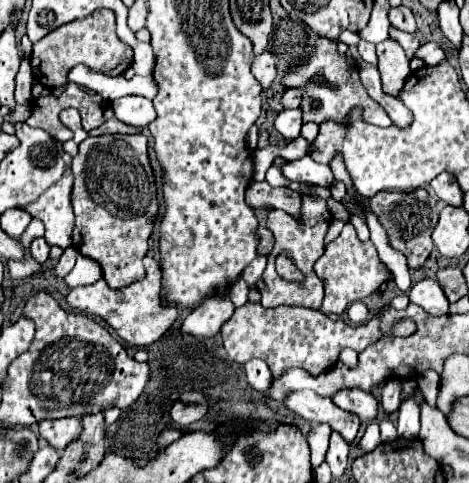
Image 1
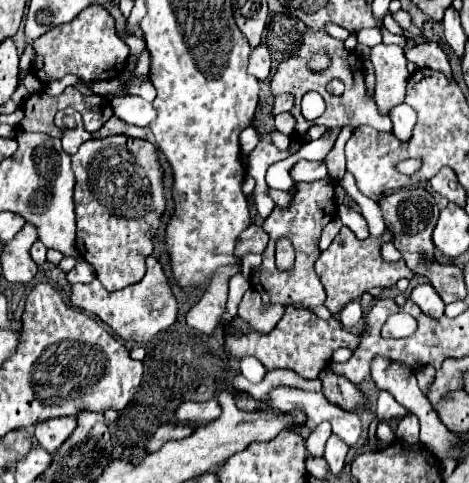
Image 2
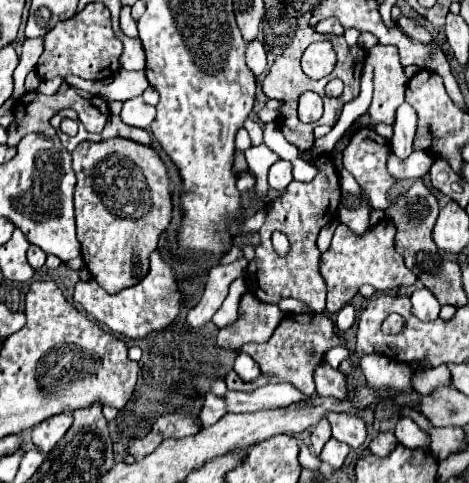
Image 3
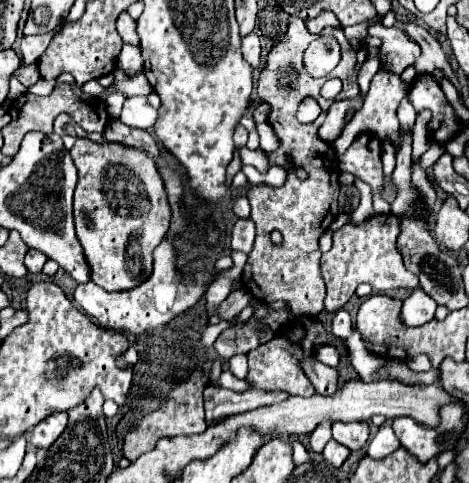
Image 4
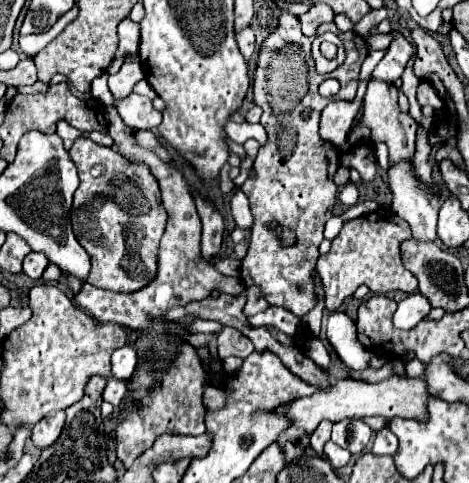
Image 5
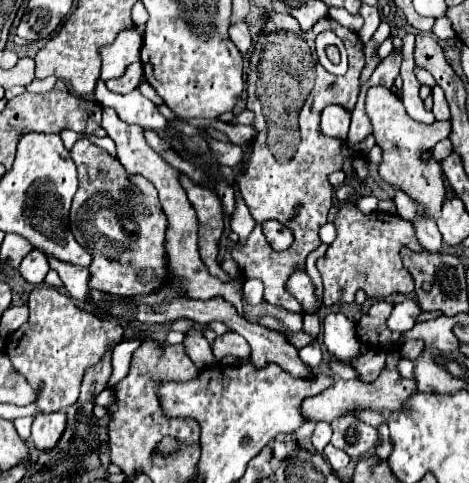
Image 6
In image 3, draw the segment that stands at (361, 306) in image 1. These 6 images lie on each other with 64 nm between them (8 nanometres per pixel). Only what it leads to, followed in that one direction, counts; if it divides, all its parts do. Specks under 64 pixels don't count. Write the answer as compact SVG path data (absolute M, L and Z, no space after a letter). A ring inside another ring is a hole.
M346 304L338 314L336 314L336 326L340 332L346 332L352 324L356 322L356 308L352 304Z

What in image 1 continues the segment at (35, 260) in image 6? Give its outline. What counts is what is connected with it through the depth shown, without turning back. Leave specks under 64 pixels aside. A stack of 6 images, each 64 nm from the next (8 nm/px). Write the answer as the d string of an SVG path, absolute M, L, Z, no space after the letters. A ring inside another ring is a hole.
M34 238L32 244L30 244L30 254L32 254L32 258L34 258L36 262L44 264L44 262L48 260L48 254L50 254L48 242L46 242L44 238Z

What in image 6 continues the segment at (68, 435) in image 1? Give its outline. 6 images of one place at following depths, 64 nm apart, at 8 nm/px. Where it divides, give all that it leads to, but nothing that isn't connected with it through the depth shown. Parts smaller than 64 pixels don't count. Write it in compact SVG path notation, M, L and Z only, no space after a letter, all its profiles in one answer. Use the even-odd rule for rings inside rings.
M52 412L48 416L36 416L32 424L32 440L38 450L54 448L66 426L64 412Z

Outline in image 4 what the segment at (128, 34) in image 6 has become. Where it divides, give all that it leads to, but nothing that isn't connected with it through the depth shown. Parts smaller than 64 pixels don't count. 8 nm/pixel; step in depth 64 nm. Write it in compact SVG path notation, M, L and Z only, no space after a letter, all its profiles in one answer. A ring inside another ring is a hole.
M122 12L118 16L118 34L122 36L124 42L134 46L139 45L139 37L136 34L136 22L130 18L128 12Z

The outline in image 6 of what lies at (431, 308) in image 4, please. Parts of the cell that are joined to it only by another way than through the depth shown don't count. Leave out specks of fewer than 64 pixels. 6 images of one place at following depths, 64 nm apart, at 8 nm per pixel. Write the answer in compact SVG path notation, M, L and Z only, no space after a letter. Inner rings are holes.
M408 298L394 306L392 314L388 318L388 328L392 330L392 342L399 344L400 334L410 330L416 324L416 318L422 314L420 304L416 298Z

